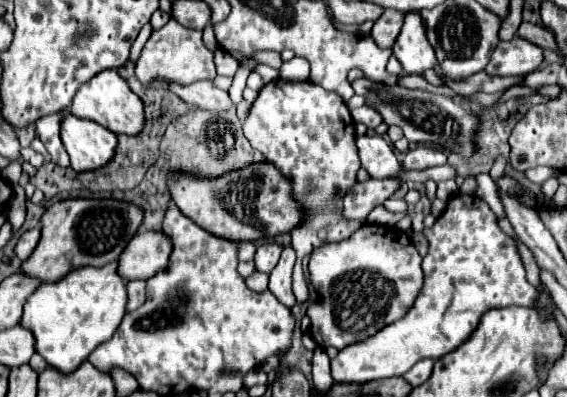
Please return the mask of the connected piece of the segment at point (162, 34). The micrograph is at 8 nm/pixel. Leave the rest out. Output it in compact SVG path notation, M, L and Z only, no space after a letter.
M170 19L164 27L156 29L150 35L140 59L136 61L136 75L138 79L142 79L142 83L146 83L146 79L162 79L170 83L194 83L202 79L214 79L214 53L202 43L202 31L186 29L178 21Z

